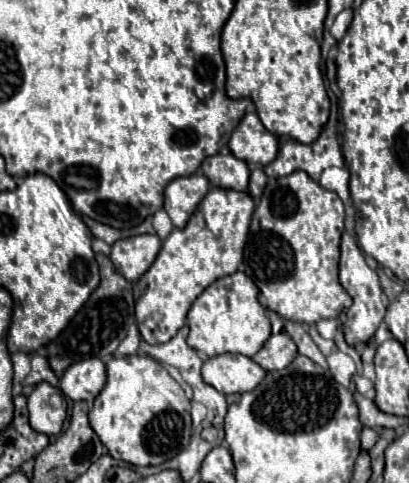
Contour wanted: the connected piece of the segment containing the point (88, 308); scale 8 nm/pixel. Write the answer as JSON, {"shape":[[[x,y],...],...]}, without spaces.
{"shape":[[[95,254],[95,260],[99,262],[101,282],[89,296],[89,300],[83,304],[83,308],[73,316],[73,320],[67,324],[67,328],[45,346],[45,354],[49,360],[51,370],[57,378],[67,370],[67,366],[85,360],[89,356],[111,356],[121,340],[127,336],[129,328],[135,326],[135,314],[133,314],[133,294],[131,284],[115,270],[111,260],[105,254]]]}

